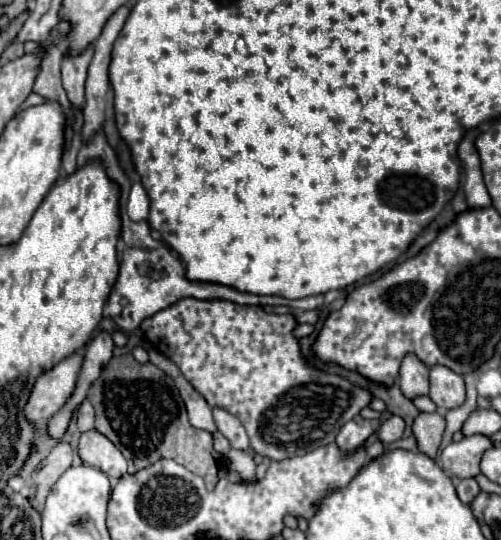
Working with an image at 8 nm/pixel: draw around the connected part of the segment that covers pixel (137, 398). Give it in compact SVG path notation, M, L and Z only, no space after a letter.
M132 354L114 356L104 366L100 378L90 386L88 400L96 410L96 430L124 454L130 472L170 458L204 478L208 490L214 490L220 478L222 458L212 448L212 434L190 426L184 402L174 388L172 378L158 366L152 362L140 364Z

